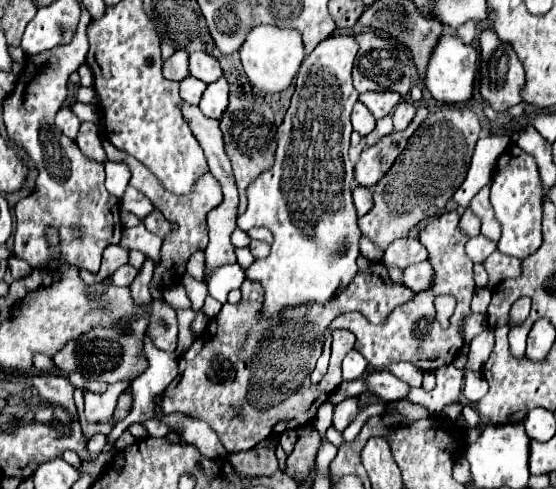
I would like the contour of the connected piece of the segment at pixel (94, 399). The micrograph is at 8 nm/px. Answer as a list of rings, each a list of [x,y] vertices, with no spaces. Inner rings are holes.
[[[120,381],[114,385],[108,385],[108,389],[102,395],[84,393],[84,403],[86,403],[86,417],[88,421],[102,421],[102,419],[110,419],[112,411],[116,407],[118,397],[122,395],[122,391],[126,391],[130,387],[130,381]]]

